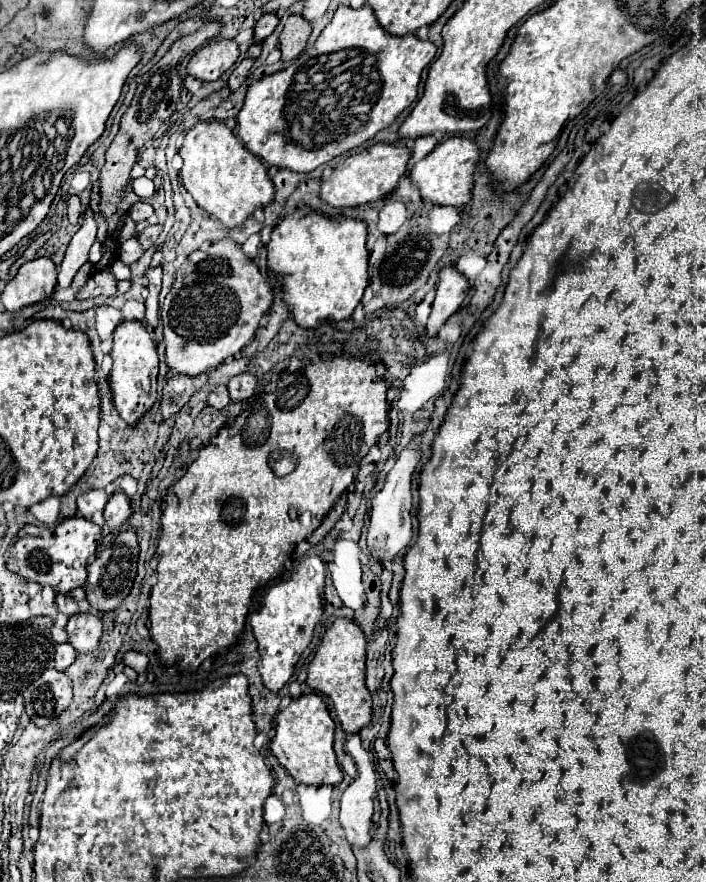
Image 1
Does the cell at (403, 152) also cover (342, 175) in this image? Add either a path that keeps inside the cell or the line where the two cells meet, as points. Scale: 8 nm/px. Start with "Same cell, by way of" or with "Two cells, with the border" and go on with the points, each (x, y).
Same cell, by way of (392, 154), (380, 166)

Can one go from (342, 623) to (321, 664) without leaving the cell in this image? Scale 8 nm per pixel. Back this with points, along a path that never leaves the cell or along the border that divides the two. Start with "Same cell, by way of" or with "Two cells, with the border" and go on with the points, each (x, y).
Same cell, by way of (339, 650)

